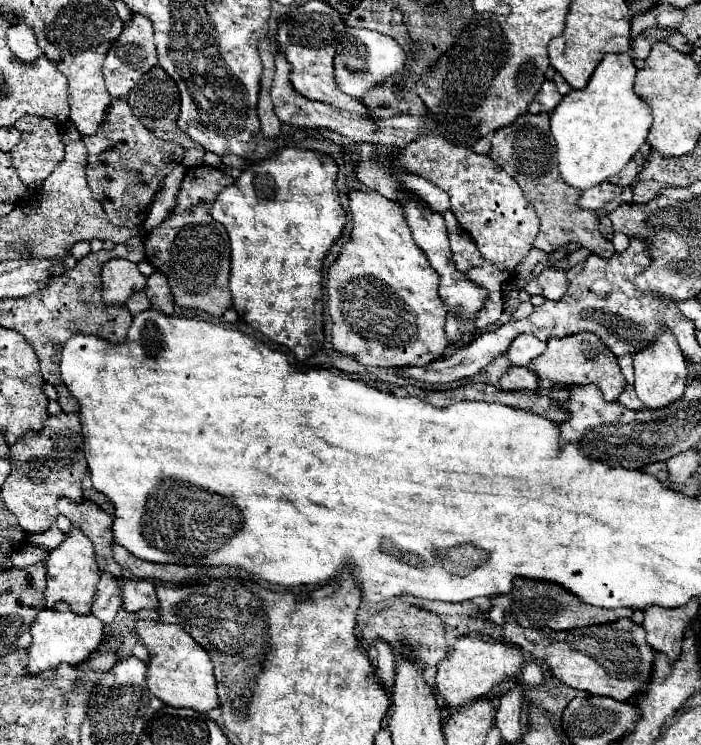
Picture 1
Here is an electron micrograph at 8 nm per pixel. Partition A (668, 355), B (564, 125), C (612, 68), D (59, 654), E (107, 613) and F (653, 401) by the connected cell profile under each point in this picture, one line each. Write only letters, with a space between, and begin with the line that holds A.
A F
B C
D
E

